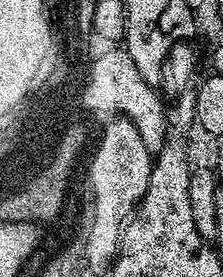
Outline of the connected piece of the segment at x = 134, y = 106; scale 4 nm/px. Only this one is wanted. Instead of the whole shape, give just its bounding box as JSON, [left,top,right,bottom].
[87,48,169,151]

